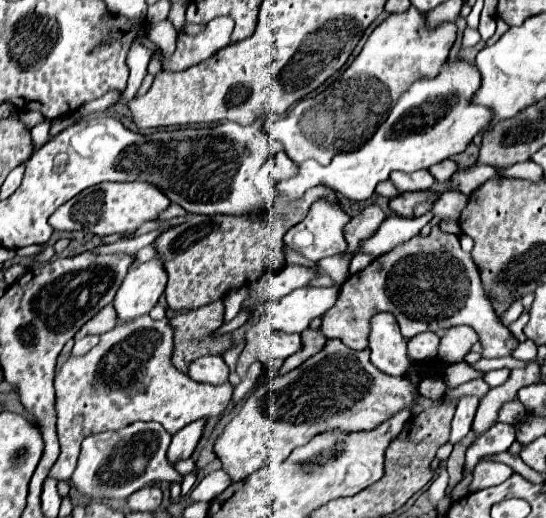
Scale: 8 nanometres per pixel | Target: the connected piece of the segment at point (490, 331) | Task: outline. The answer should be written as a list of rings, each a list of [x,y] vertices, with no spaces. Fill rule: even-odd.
[[[436,226],[428,236],[418,234],[396,246],[392,252],[374,258],[374,262],[362,272],[352,274],[340,286],[340,294],[332,310],[324,314],[322,332],[326,338],[338,338],[352,350],[364,350],[368,346],[370,320],[378,312],[392,312],[406,340],[420,332],[438,334],[452,326],[468,324],[480,336],[484,358],[506,356],[518,344],[518,340],[492,312],[492,304],[488,304],[488,296],[482,288],[472,256],[460,248],[458,236],[446,236]]]

